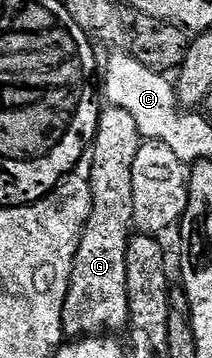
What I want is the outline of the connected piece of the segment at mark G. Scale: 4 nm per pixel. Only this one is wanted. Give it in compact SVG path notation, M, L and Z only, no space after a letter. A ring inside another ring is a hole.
M107 106L100 111L95 143L89 149L93 210L81 234L69 278L69 290L63 307L64 337L119 334L115 332L128 327L125 254L129 239L127 224L129 228L133 221L133 158L137 158L140 143L137 124L125 110Z

